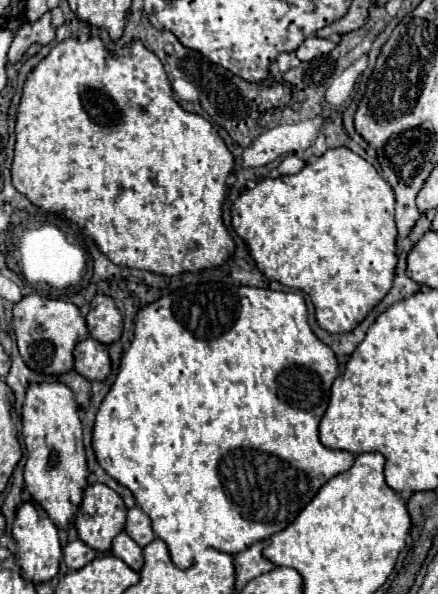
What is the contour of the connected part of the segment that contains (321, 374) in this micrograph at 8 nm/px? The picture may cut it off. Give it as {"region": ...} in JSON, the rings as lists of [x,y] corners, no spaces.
{"region":[[[202,282],[202,284],[190,284],[190,286],[184,286],[168,296],[162,296],[160,300],[148,304],[148,308],[142,308],[136,316],[136,330],[134,330],[134,340],[130,344],[130,348],[124,352],[122,356],[122,362],[120,362],[120,370],[118,370],[118,376],[116,376],[116,382],[112,384],[108,396],[104,398],[104,402],[100,404],[100,410],[98,410],[98,416],[96,416],[96,422],[94,422],[94,434],[92,434],[92,446],[94,446],[94,452],[96,452],[96,458],[100,462],[100,466],[112,476],[116,478],[122,486],[130,488],[138,506],[150,516],[152,520],[152,528],[154,528],[154,534],[158,538],[162,538],[170,550],[170,556],[172,556],[172,562],[178,566],[178,568],[188,568],[192,558],[204,550],[204,548],[216,548],[220,552],[226,552],[226,554],[238,554],[242,550],[246,550],[248,546],[252,546],[254,542],[260,542],[260,540],[266,540],[264,536],[272,536],[276,532],[282,532],[288,524],[294,522],[294,518],[300,514],[300,510],[316,496],[316,492],[330,480],[334,478],[336,474],[340,472],[346,472],[352,464],[354,464],[354,454],[346,452],[346,450],[330,450],[330,448],[324,448],[320,438],[318,438],[318,424],[328,408],[328,400],[330,400],[330,386],[332,382],[336,380],[336,376],[340,376],[340,366],[338,366],[338,360],[334,356],[334,352],[318,340],[318,336],[310,330],[308,326],[308,308],[306,308],[306,302],[300,294],[296,292],[276,292],[276,290],[266,290],[266,288],[250,288],[250,286],[234,286],[234,284],[208,284],[208,282]]]}

